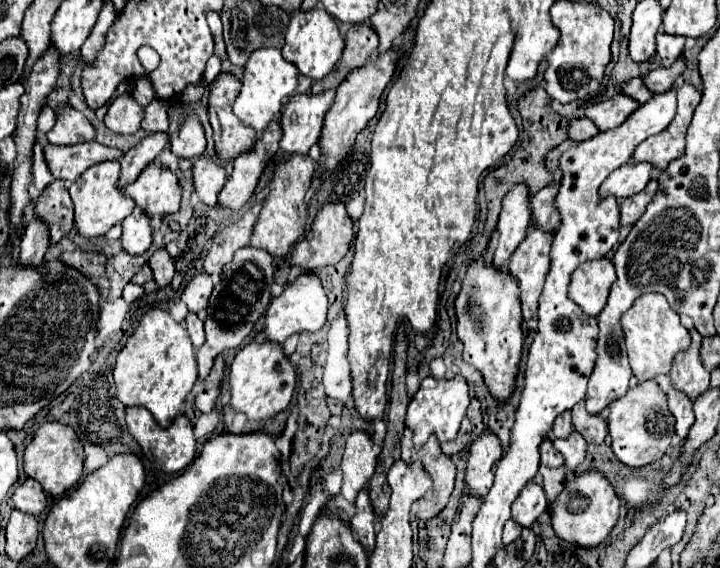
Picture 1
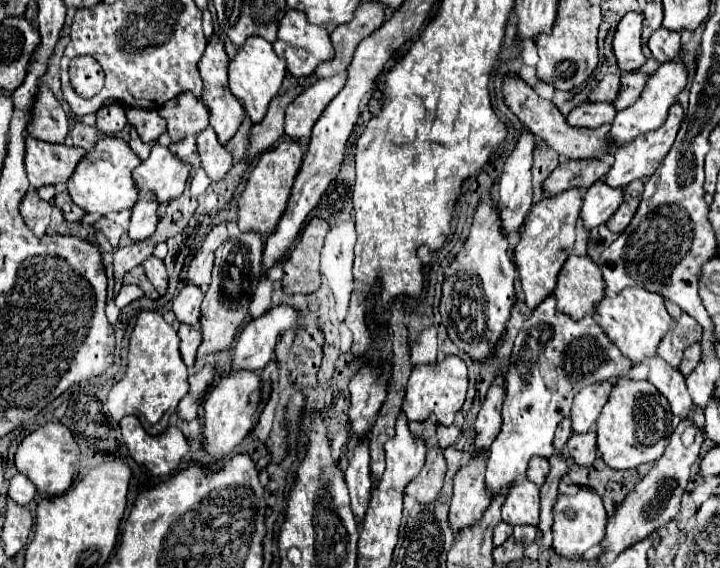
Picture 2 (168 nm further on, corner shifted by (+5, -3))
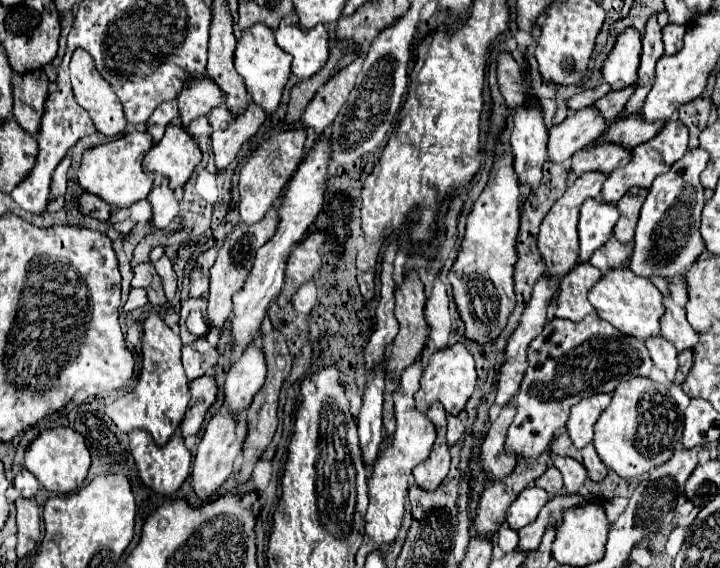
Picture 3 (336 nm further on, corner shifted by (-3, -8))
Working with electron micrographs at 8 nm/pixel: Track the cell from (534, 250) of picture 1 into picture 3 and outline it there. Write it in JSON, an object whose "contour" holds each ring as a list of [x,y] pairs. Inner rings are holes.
{"contour":[[[589,172],[585,176],[571,180],[565,194],[553,204],[553,208],[543,218],[543,224],[541,224],[541,230],[537,236],[537,248],[539,248],[539,254],[541,254],[543,264],[545,264],[545,278],[559,282],[567,272],[571,272],[577,266],[577,258],[579,258],[579,232],[577,232],[579,210],[587,198],[601,196],[603,182],[605,182],[605,174],[599,174],[599,172]]]}

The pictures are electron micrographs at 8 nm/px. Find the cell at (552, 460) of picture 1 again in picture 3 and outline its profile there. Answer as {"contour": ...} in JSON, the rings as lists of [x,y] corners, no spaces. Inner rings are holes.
{"contour":[[[549,466],[549,468],[543,472],[543,476],[535,480],[535,484],[541,486],[547,494],[555,494],[555,492],[559,492],[559,490],[563,488],[563,478],[561,478],[561,472],[559,472],[557,468]]]}

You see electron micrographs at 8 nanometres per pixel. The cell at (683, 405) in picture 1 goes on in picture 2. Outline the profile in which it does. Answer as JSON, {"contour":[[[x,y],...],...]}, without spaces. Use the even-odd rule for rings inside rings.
{"contour":[[[659,355],[645,359],[645,363],[649,367],[649,383],[667,397],[673,413],[685,419],[685,415],[691,413],[691,397],[685,387],[685,377],[677,369],[669,367],[669,363],[665,363]]]}

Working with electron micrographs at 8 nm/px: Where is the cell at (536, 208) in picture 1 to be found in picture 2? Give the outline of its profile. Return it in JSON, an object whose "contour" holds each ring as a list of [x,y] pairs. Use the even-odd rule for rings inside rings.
{"contour":[[[577,159],[559,163],[553,173],[545,179],[545,193],[557,195],[559,191],[581,187],[587,189],[591,183],[603,179],[609,171],[609,163],[603,159]]]}

